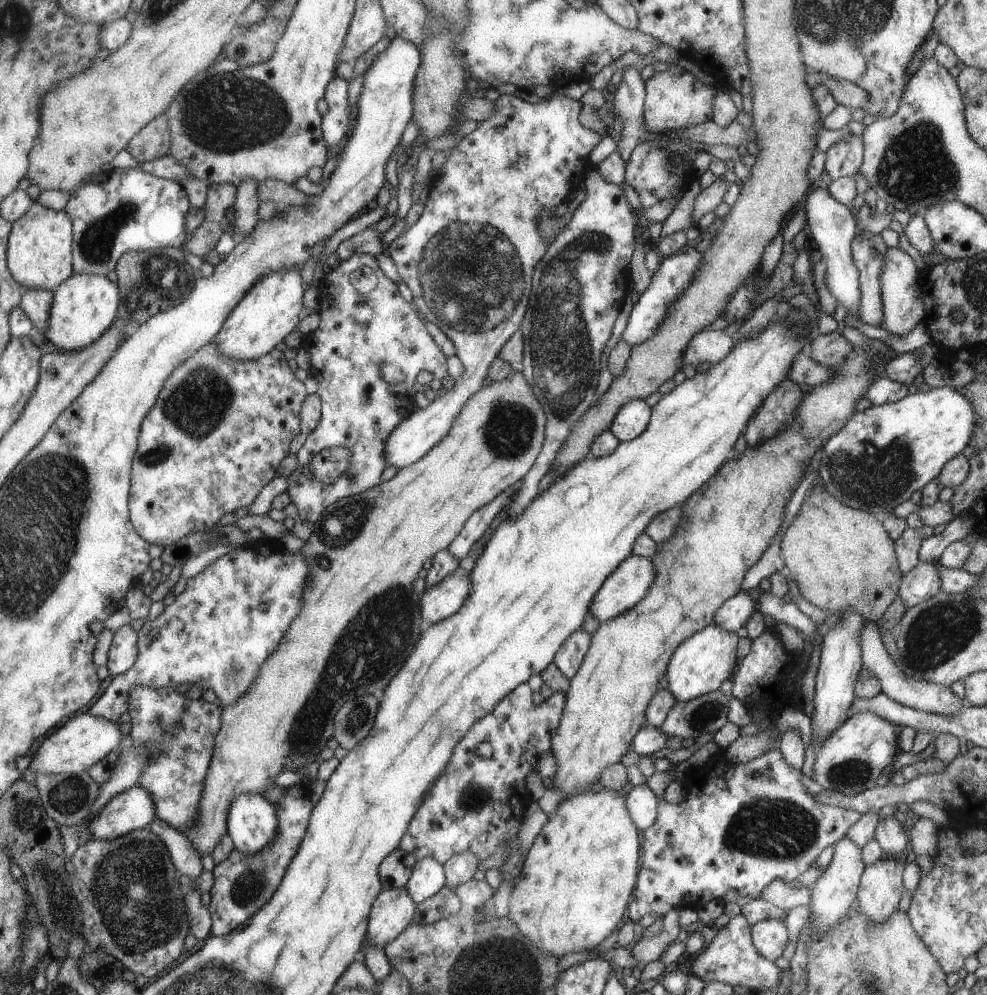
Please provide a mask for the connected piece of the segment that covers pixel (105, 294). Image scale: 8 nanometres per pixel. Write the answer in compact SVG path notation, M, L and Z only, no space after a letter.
M75 273L56 288L50 323L43 335L58 350L84 349L100 339L117 320L120 298L119 285L106 276Z

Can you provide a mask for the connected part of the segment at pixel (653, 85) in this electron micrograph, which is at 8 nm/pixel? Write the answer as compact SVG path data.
M677 64L655 72L644 80L644 91L644 124L654 135L676 133L686 127L705 123L712 118L712 102L717 90L711 85L701 83Z

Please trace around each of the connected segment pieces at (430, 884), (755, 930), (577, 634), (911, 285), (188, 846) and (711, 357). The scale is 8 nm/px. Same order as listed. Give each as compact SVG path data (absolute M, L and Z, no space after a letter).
M432 856L416 859L410 878L404 884L414 904L433 896L446 882L445 869Z
M759 919L750 925L754 947L768 961L782 956L788 943L788 928L781 919Z
M579 628L558 648L552 662L563 673L563 676L570 679L581 666L589 646L590 636Z
M897 247L887 248L884 252L883 262L878 276L882 298L883 328L891 334L905 336L922 320L924 315L919 270L913 258Z
M157 817L147 823L145 828L157 835L166 845L166 849L175 863L175 868L179 869L180 874L187 875L193 881L199 876L203 871L200 862L201 856L183 833L176 831L170 824Z
M722 330L699 331L694 334L683 349L680 366L691 364L697 366L701 362L714 365L719 362L732 348L732 336L725 336Z

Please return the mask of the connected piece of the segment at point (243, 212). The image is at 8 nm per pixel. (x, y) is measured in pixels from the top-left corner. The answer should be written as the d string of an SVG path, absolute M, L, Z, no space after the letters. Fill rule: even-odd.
M246 178L236 184L236 195L232 208L234 209L234 220L232 235L241 240L259 221L257 216L257 198L256 182L253 179Z

